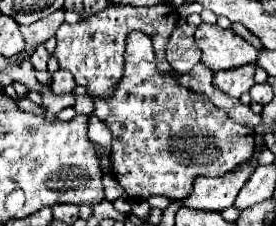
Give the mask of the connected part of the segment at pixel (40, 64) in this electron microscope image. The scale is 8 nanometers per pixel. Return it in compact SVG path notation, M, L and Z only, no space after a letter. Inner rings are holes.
M41 44L41 48L37 48L37 50L31 54L31 64L35 66L35 70L45 70L45 68L47 68L47 60L49 60L49 52L47 52L47 48Z

